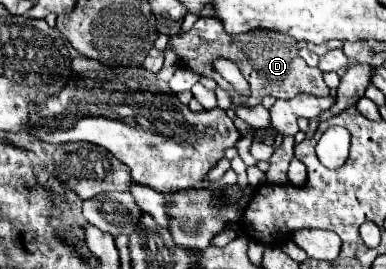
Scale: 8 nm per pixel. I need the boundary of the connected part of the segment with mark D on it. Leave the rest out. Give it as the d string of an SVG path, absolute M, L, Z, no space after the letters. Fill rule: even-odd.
M198 18L188 32L170 38L168 46L176 52L176 56L182 60L184 66L188 66L192 72L196 72L200 76L212 78L222 90L226 90L230 94L234 106L252 108L252 106L260 104L260 100L268 94L272 94L274 98L294 98L296 94L302 94L302 92L312 94L312 96L330 94L330 88L326 86L326 82L322 78L322 72L318 68L310 68L304 62L304 58L298 54L298 42L286 34L254 30L248 34L240 34L238 38L230 38L230 34L224 32L224 26L216 18ZM216 58L228 58L240 68L240 72L244 74L244 78L250 84L250 90L252 90L250 98L242 98L240 94L236 94L234 88L228 82L224 82L224 78L220 78L220 74L216 74L212 70L212 60L216 60Z

